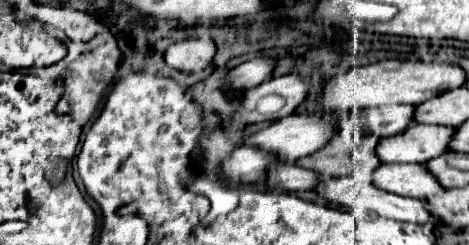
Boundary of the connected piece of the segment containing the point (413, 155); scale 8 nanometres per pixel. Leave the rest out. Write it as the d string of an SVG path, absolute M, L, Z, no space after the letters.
M410 125L406 131L386 137L378 143L380 163L426 163L448 151L452 127L444 125Z

